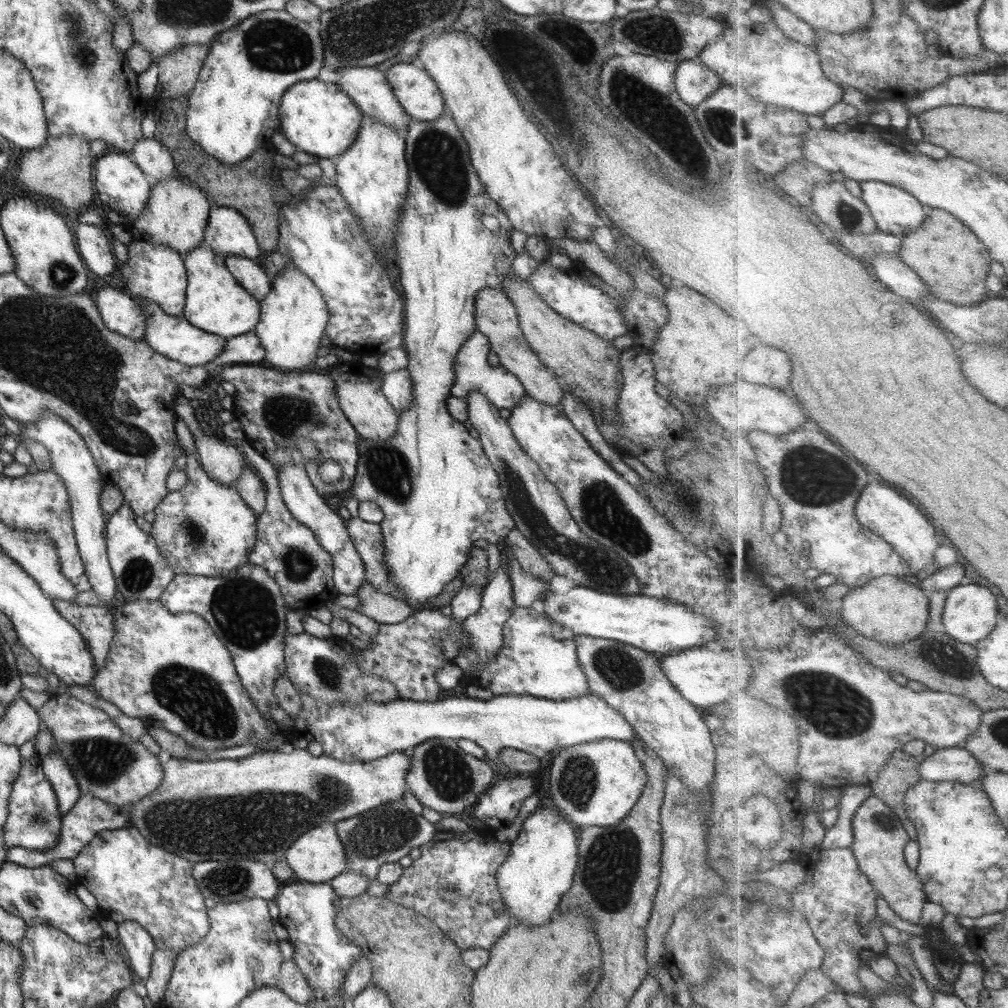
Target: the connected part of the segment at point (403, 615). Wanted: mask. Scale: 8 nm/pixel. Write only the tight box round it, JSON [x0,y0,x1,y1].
[356,581,416,624]

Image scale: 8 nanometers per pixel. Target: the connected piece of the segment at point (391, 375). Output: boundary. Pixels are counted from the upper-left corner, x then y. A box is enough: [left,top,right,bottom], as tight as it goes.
[382,368,414,413]

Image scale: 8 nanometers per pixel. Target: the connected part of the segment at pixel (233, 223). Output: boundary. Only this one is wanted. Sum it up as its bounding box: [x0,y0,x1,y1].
[204,204,260,260]

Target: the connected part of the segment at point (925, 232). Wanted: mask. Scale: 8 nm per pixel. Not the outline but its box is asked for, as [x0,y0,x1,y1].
[901,208,995,306]

